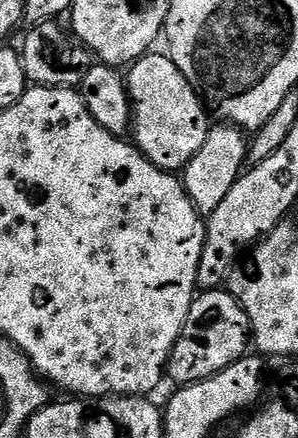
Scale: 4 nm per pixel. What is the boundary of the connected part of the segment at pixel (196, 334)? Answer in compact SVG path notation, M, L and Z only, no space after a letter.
M229 289L202 291L190 306L188 321L166 363L166 375L174 385L199 383L243 358L251 343L250 322L233 293Z

